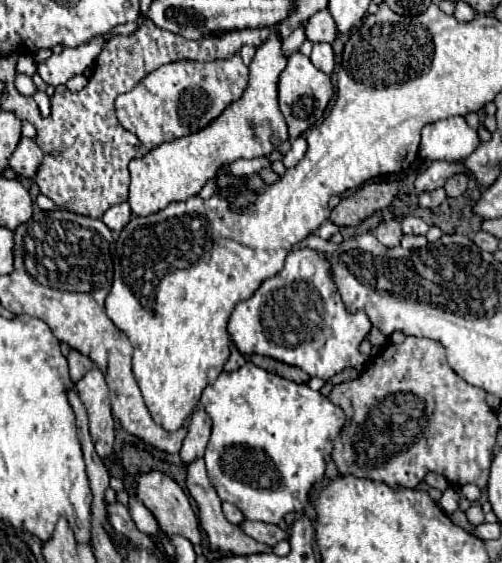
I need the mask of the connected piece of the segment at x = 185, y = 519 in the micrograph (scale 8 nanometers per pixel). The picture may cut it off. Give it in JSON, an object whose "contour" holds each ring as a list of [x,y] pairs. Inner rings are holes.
{"contour":[[[162,472],[142,474],[140,482],[138,482],[138,498],[154,514],[160,530],[166,536],[182,536],[182,538],[188,538],[194,546],[200,544],[202,532],[200,532],[200,524],[198,524],[198,518],[194,514],[194,508],[192,508],[188,496],[184,494],[184,490],[170,476],[162,474]]]}

